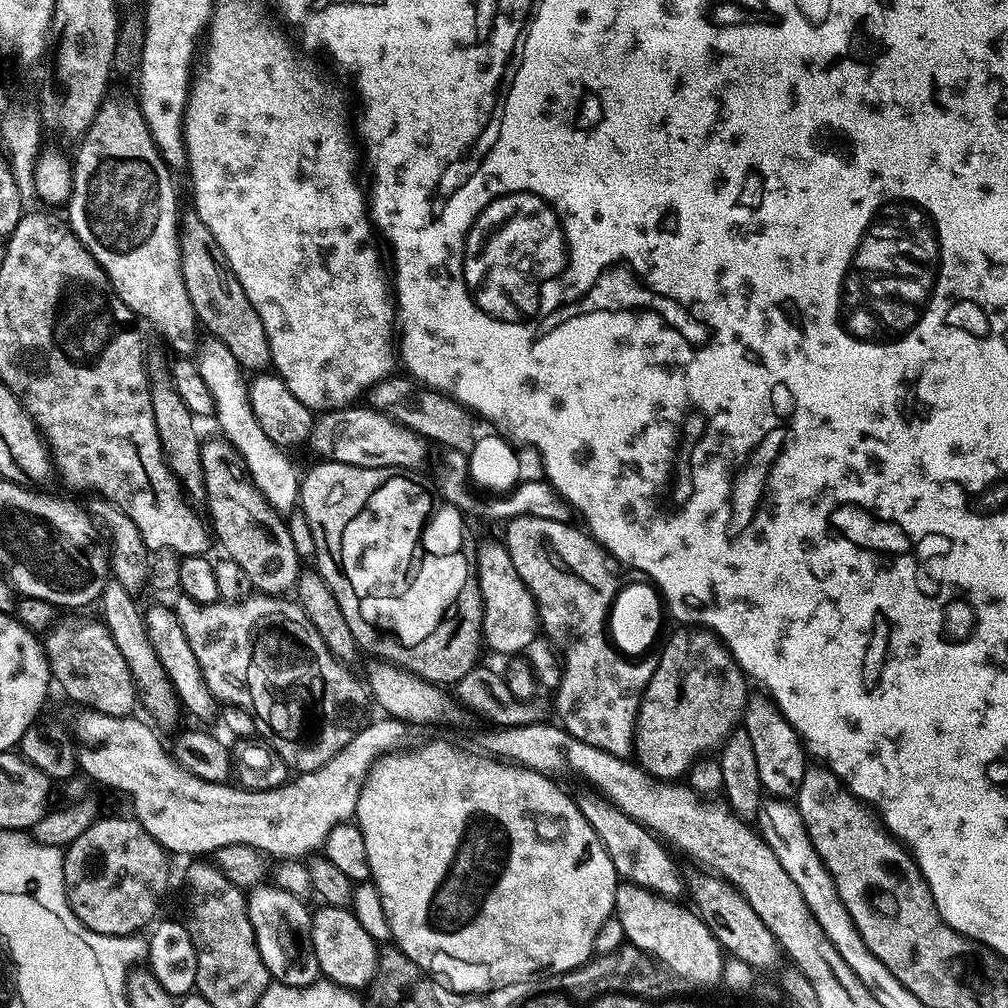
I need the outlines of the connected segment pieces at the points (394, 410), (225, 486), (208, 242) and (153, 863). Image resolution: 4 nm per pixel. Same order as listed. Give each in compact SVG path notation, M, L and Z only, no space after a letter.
M393 374L384 380L375 380L373 384L368 385L366 398L369 408L403 424L405 428L429 441L437 440L440 444L457 448L462 454L468 454L477 440L477 421L469 409L457 404L451 396L444 396L441 392L433 392L431 388L421 387L407 374Z
M205 439L201 446L202 472L205 474L206 507L210 510L210 524L213 533L216 534L224 546L225 555L242 566L242 570L249 575L253 589L263 595L285 597L294 589L300 579L302 561L296 554L294 542L289 534L285 519L266 502L264 496L252 479L248 477L248 467L238 454L238 450L226 439Z
M193 222L185 228L183 225L180 238L180 265L197 321L203 327L205 324L212 331L209 333L228 347L241 369L267 369L272 355L266 338L266 326L262 326L258 310L254 310L250 298L246 298L242 282L238 282L232 269L221 259L218 242L204 224Z
M108 816L105 820L97 818L64 852L64 885L68 905L87 928L98 934L135 937L136 932L144 927L147 929L157 919L160 899L168 892L168 859L169 853L140 825L139 820L127 820L124 816Z

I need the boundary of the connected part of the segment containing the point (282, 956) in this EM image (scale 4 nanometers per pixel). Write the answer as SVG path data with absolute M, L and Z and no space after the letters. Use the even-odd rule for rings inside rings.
M278 886L253 887L247 893L248 917L254 925L254 938L258 942L258 954L266 962L269 977L277 984L291 988L305 988L321 979L318 954L314 954L312 941L312 912L299 896L290 894Z

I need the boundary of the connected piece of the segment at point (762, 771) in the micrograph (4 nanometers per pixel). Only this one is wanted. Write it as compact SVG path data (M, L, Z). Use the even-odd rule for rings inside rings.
M753 695L744 710L742 726L754 742L754 759L758 762L758 778L765 793L772 798L795 798L806 771L806 749L796 731L776 709L767 695Z

